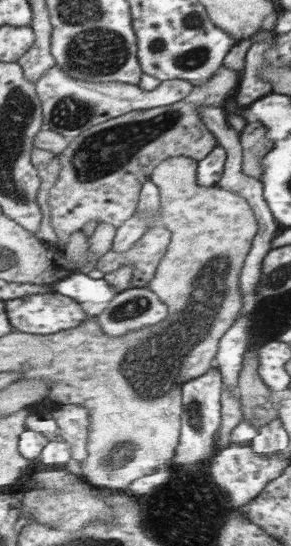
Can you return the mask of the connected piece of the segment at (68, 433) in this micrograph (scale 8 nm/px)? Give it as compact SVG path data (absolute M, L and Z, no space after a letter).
M56 405L50 413L56 421L56 435L70 445L72 459L84 461L86 457L86 437L88 437L88 413L82 405Z

